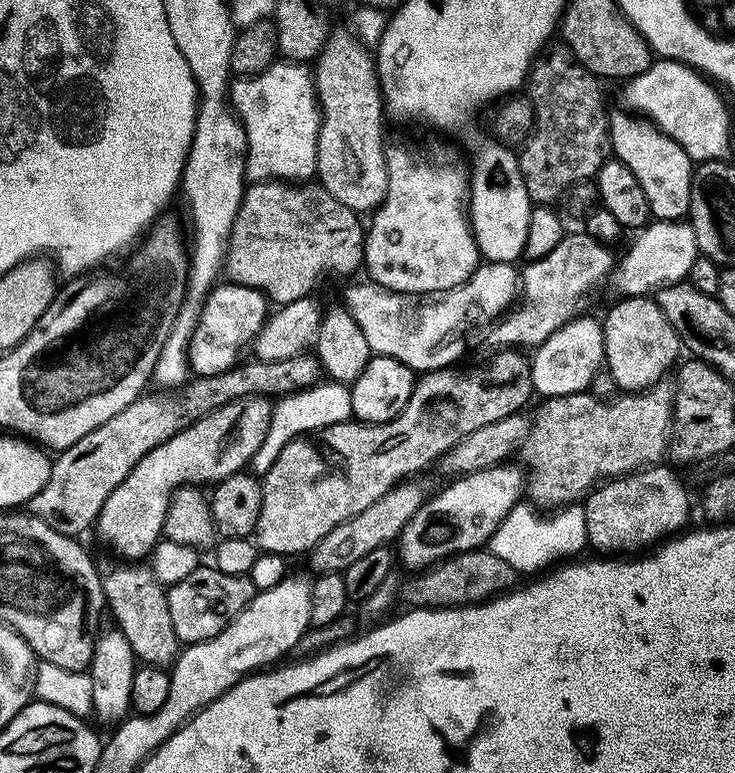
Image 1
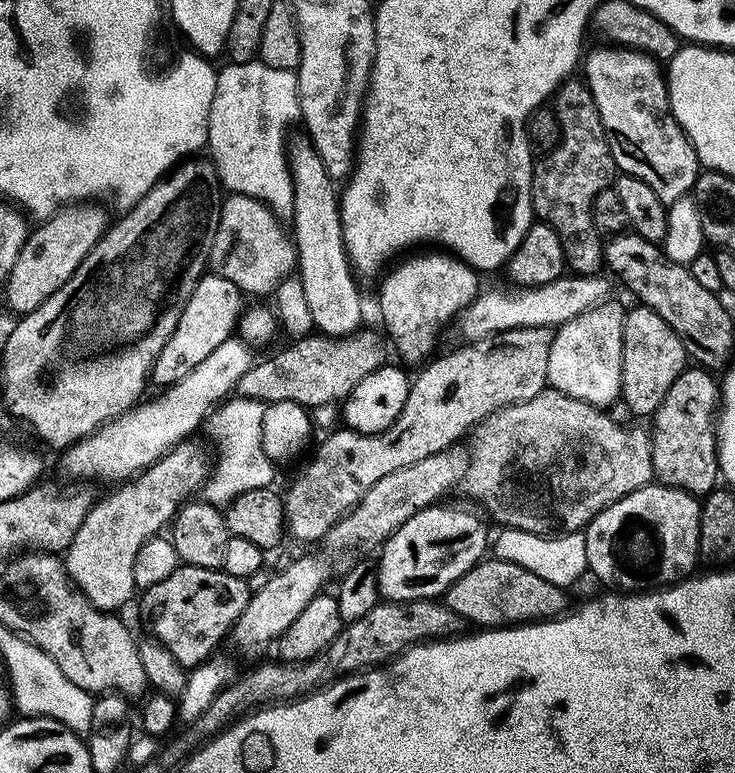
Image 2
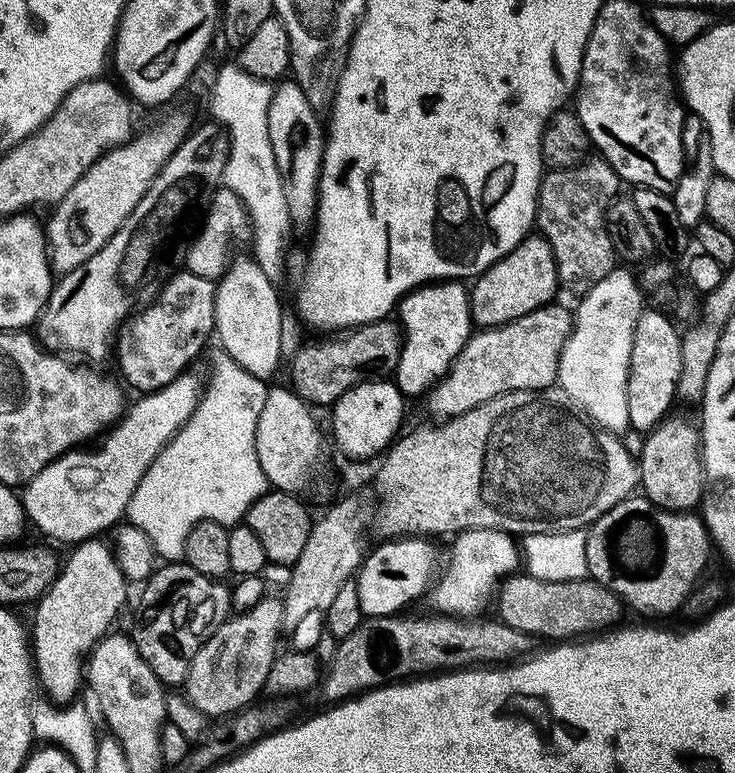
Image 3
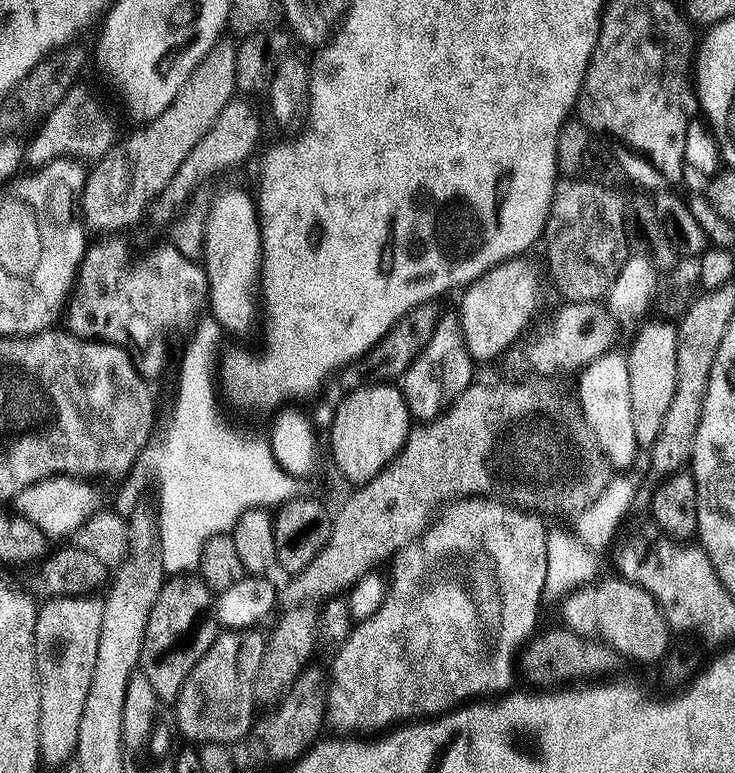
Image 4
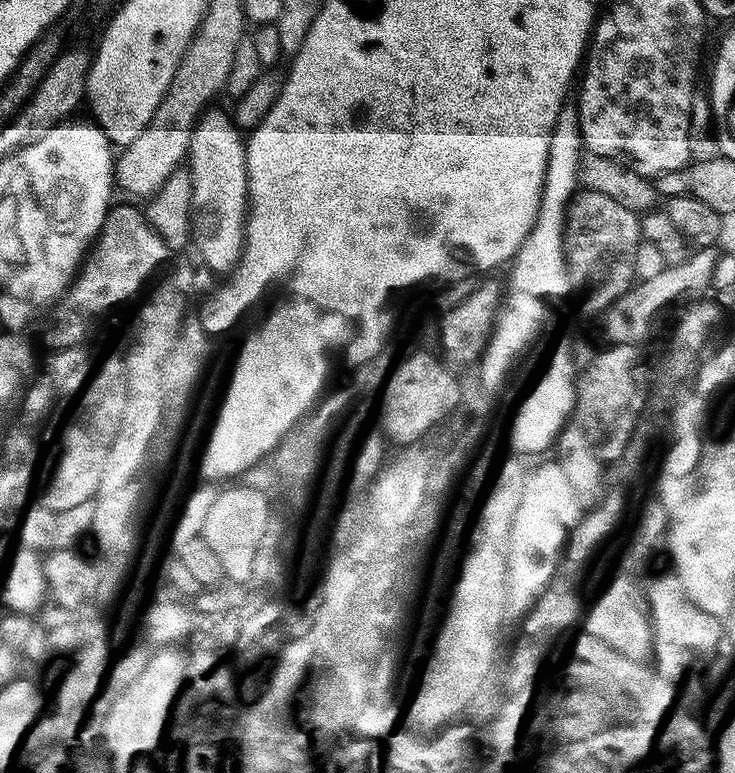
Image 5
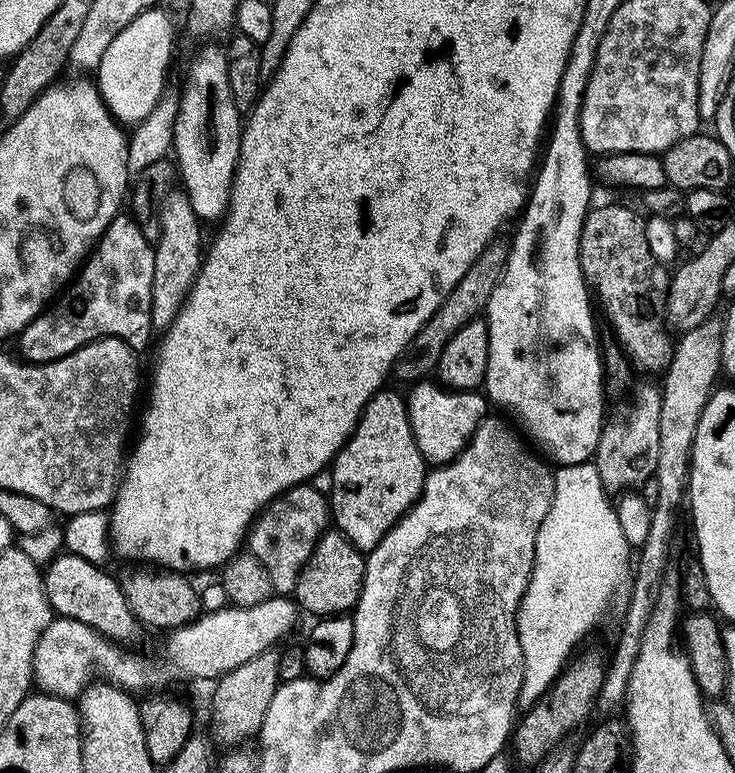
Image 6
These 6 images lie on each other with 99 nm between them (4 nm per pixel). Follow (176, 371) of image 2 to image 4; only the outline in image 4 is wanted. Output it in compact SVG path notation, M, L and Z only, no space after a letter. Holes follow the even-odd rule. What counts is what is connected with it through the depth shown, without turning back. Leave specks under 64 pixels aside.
M104 234L84 249L80 260L80 270L76 273L76 282L66 301L62 313L62 324L73 336L81 340L99 340L124 349L134 366L145 380L155 381L155 376L164 372L164 363L168 360L168 339L172 332L187 333L205 311L208 304L208 279L203 263L178 254L170 242L164 242L149 250L145 256L132 260L128 253L128 244L120 234Z

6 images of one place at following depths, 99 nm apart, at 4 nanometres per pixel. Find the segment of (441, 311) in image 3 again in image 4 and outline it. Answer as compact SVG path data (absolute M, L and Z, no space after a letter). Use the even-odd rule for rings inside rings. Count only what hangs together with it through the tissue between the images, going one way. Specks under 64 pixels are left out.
M441 315L426 346L414 358L414 362L404 371L402 377L404 401L411 415L420 422L427 422L439 416L474 383L472 367L474 361L464 345L459 315Z

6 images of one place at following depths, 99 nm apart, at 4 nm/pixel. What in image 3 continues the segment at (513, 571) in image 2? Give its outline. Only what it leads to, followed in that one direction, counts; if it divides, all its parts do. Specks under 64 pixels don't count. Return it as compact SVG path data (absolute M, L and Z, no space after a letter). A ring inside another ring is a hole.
M529 574L504 577L494 596L495 615L514 630L529 632L534 638L545 636L548 642L566 642L593 635L617 625L621 620L623 601L591 578L573 581L544 581Z

